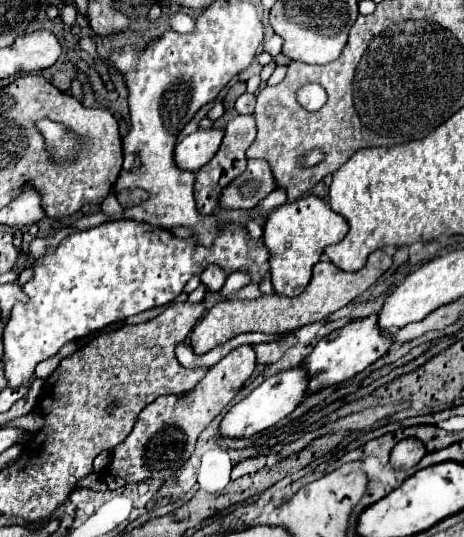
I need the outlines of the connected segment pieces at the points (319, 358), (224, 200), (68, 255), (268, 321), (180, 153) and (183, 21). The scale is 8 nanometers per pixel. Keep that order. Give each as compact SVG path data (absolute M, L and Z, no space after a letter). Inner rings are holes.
M370 315L362 321L352 321L346 327L326 335L316 343L316 347L310 351L306 361L302 363L302 369L308 371L308 393L316 393L316 385L338 385L342 381L352 379L360 371L364 371L368 365L378 361L390 347L390 337L380 331L376 325L376 315Z
M248 159L248 167L220 193L218 205L226 209L252 209L276 189L270 165L264 159Z
M106 221L94 229L72 233L38 259L32 279L22 287L28 301L18 301L14 305L12 317L4 327L4 373L8 379L8 387L26 385L32 379L36 365L52 357L64 343L80 339L92 331L104 329L110 323L122 321L146 309L172 303L182 293L186 281L192 275L200 275L206 265L216 263L226 273L244 269L252 273L252 281L260 283L270 269L268 257L270 255L266 247L262 243L254 243L248 231L238 225L226 225L226 229L222 229L210 249L194 245L190 237L176 239L170 231L142 221Z
M382 249L374 251L368 257L366 267L360 269L360 271L354 271L354 273L346 273L346 271L334 267L328 259L320 259L314 265L314 273L312 273L312 281L308 283L308 289L298 297L284 297L284 295L270 295L268 297L268 295L262 295L262 297L252 299L252 301L242 301L242 299L218 301L204 315L204 319L194 327L194 331L190 333L192 349L194 349L194 353L202 355L202 353L208 353L210 349L214 349L216 345L222 345L222 343L230 341L232 337L236 337L240 333L252 333L252 331L292 333L292 331L296 331L296 329L300 329L308 323L316 323L320 319L326 319L334 311L348 305L352 299L362 295L370 285L374 285L382 277L382 273L390 269L390 265L392 265L392 259Z
M198 129L192 135L186 135L174 151L174 161L180 169L196 173L206 165L220 147L224 131L220 129Z
M176 9L170 13L170 27L178 33L188 33L194 29L194 19L190 15L182 13L180 9Z

